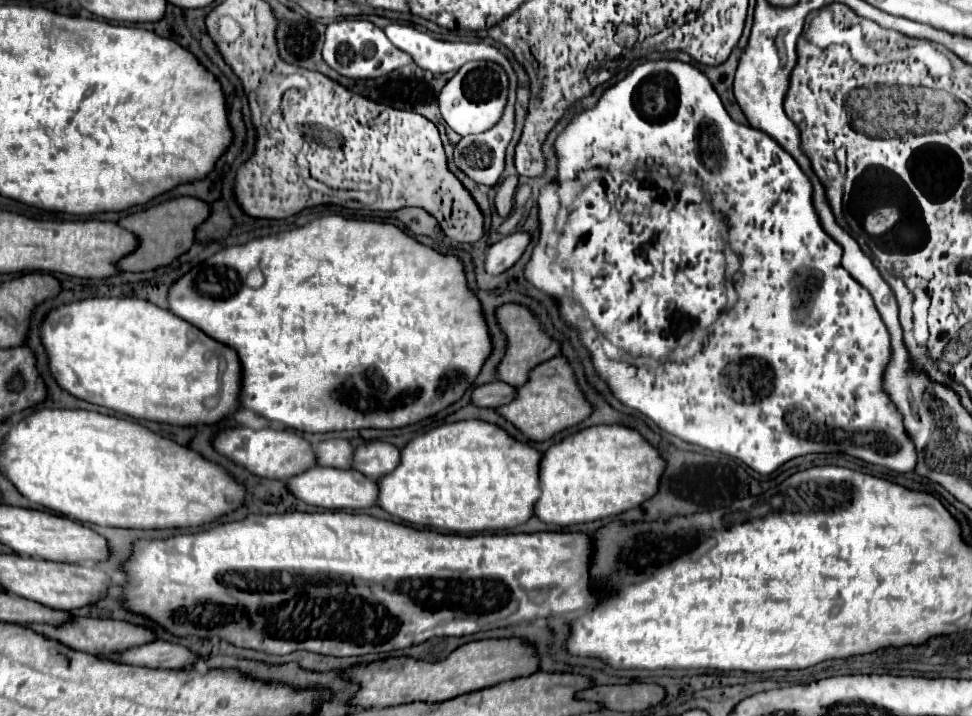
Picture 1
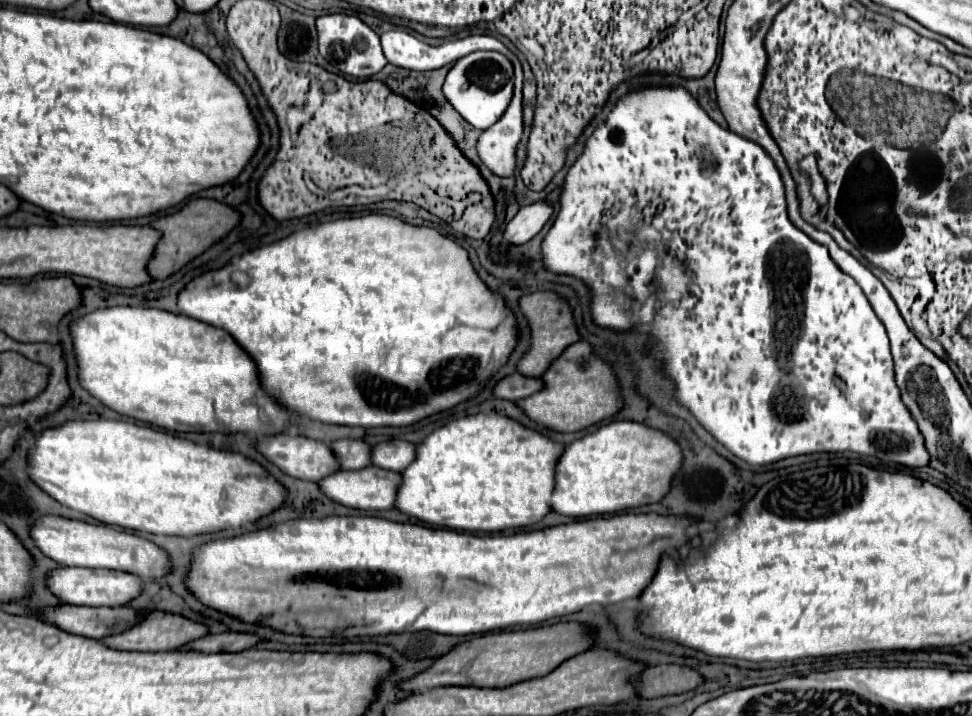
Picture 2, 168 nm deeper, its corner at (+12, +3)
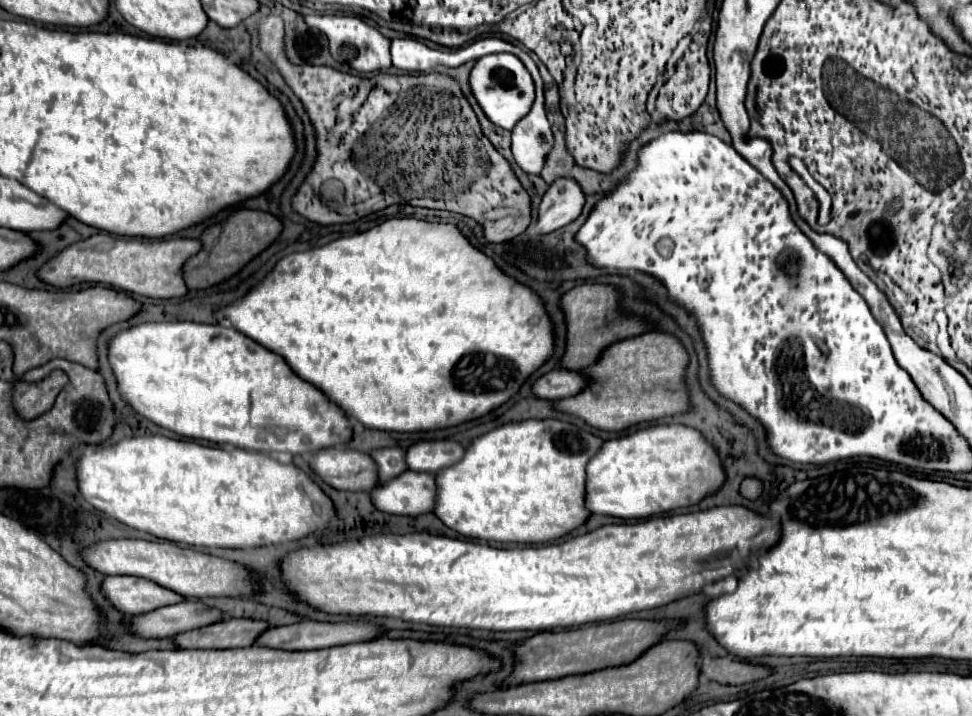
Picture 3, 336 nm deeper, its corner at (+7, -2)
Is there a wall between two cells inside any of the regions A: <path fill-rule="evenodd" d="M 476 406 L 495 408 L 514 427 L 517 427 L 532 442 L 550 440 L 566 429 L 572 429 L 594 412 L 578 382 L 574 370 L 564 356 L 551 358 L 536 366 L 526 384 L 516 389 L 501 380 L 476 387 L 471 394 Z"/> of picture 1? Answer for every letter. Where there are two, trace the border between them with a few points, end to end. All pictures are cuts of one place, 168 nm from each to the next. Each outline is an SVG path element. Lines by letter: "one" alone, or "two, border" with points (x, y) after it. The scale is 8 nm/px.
A: two, border (517, 389), (513, 400), (496, 408)

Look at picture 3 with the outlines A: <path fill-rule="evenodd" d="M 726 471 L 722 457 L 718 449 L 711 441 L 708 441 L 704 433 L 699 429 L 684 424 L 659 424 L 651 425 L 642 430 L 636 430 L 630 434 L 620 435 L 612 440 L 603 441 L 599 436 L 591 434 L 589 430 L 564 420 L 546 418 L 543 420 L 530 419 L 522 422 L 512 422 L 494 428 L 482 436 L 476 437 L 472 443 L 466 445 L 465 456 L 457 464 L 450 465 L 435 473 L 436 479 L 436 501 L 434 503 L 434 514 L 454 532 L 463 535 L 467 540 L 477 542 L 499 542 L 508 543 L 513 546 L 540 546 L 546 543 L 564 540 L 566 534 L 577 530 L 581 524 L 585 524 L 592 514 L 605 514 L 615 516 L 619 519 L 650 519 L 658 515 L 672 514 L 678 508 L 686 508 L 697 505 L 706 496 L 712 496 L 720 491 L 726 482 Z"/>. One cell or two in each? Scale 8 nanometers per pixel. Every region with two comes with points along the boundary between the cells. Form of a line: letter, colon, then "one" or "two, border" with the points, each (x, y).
A: two, border (604, 442), (585, 466), (585, 506), (592, 513)

